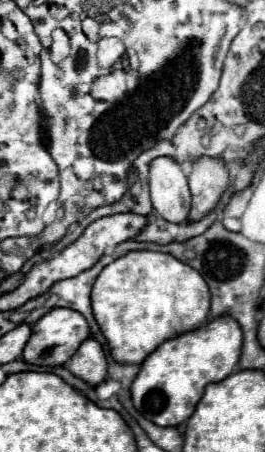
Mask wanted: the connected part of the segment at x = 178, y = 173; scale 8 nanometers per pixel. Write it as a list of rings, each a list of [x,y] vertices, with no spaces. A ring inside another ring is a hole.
[[[157,157],[149,171],[149,189],[153,209],[169,223],[183,223],[189,217],[191,195],[187,177],[179,163],[167,157]]]

